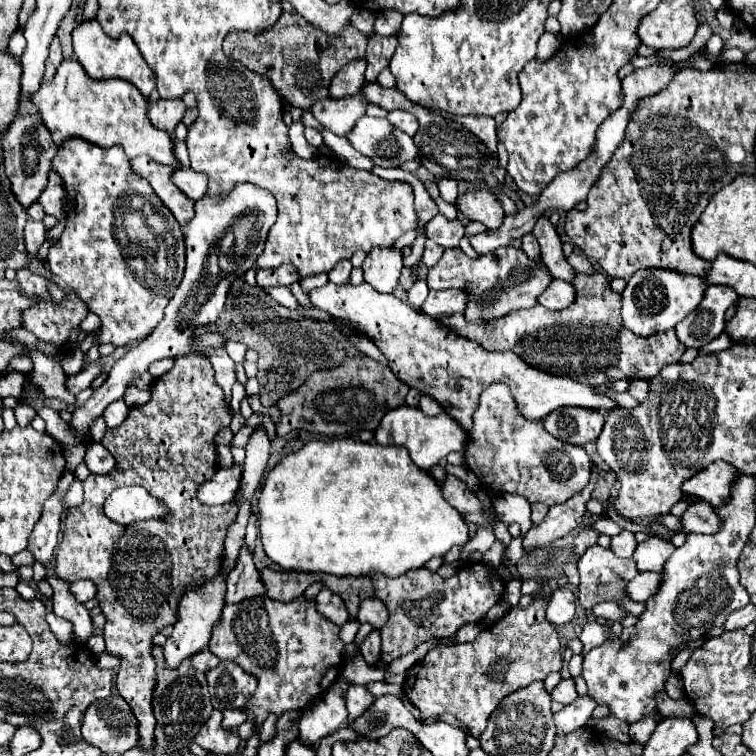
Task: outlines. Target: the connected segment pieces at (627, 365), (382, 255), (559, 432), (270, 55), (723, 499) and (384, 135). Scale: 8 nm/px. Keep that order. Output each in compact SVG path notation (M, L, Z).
M601 272L593 276L577 274L573 286L577 290L575 302L561 312L535 306L533 310L507 314L497 322L465 322L461 314L437 316L437 320L447 324L453 332L475 340L485 350L513 350L533 368L555 376L569 376L591 388L617 380L653 378L663 366L679 362L685 354L687 348L679 342L675 330L651 336L637 336L627 330L621 318L621 294L609 286L607 276Z
M395 246L373 248L363 262L365 282L379 292L393 292L399 282L401 270L403 270L403 254Z
M565 406L553 410L545 420L545 430L561 442L585 446L593 442L603 428L603 414L589 408Z
M283 12L273 30L229 34L223 42L223 50L229 58L243 62L249 70L271 78L285 102L309 110L319 100L329 98L329 84L337 70L355 58L365 58L365 42L367 36L353 26L345 30L341 38L329 38L327 34L321 34L321 30L313 30L299 14Z
M713 462L705 470L701 470L697 478L685 482L685 494L699 496L713 506L723 506L727 504L731 488L739 476L741 472L729 462Z
M365 116L345 138L355 150L383 168L399 168L403 162L417 158L413 138L401 130L393 130L387 118Z

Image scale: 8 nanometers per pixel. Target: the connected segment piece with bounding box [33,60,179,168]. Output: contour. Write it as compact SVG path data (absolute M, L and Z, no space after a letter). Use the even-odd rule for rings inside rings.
M63 60L53 82L41 82L41 88L33 94L33 102L39 106L43 124L49 128L57 144L69 136L85 138L101 148L121 144L127 158L145 154L159 164L179 168L171 134L161 128L153 128L147 116L147 100L125 80L93 82L77 60Z

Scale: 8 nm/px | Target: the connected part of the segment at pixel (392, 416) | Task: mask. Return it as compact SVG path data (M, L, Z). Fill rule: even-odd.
M405 404L405 406L399 406L397 410L389 410L385 414L385 418L381 420L381 426L375 430L375 440L383 446L387 446L387 444L405 446L411 454L411 460L419 468L431 470L431 466L435 466L449 452L453 452L453 450L463 452L465 444L467 444L467 434L445 412L441 412L439 416L425 416L419 408L413 408L413 406Z

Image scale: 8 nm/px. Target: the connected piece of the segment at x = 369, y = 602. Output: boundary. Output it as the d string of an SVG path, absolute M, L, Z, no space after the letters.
M365 598L361 602L359 614L357 614L357 620L361 624L369 622L369 624L373 624L373 628L379 630L385 624L385 618L387 618L387 608L379 598Z

